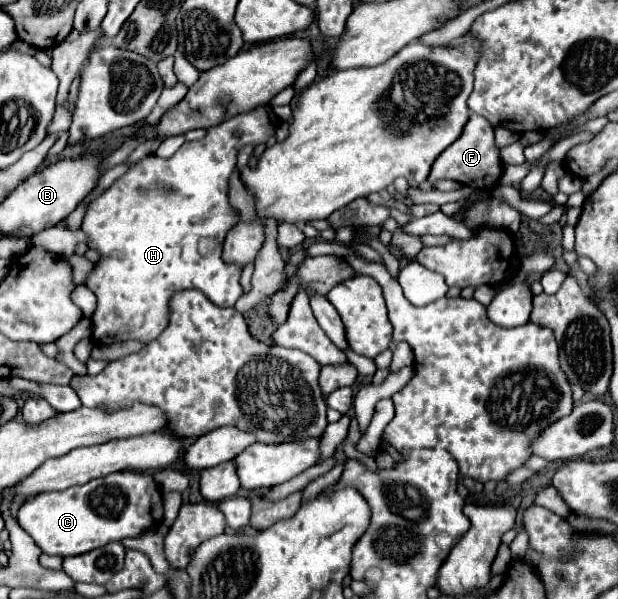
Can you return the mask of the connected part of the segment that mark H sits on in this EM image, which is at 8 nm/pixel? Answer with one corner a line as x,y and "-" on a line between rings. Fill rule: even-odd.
270,105
258,107
250,113
236,115
212,129
200,141
184,143
170,159
148,155
130,167
112,187
96,197
82,221
82,231
88,235
88,247
98,249
102,259
90,273
86,285
98,297
98,309
92,317
92,339
100,345
116,341
144,341
150,343
168,327
170,299
178,291
198,289
218,307
234,307
242,295
240,273
236,265
226,265
220,257
228,231
238,223
238,211
228,201
228,181
236,169
238,151
244,145
266,143
278,127
280,119
274,115
-
202,237
216,239
214,249
208,255
200,255
198,243

